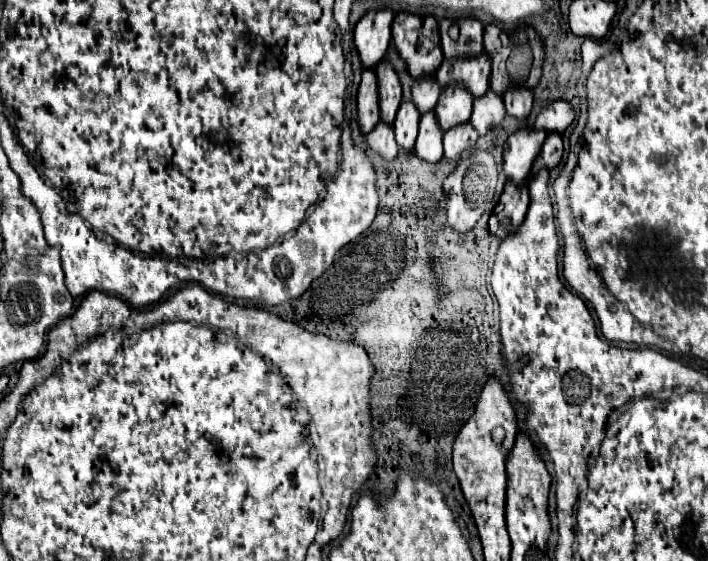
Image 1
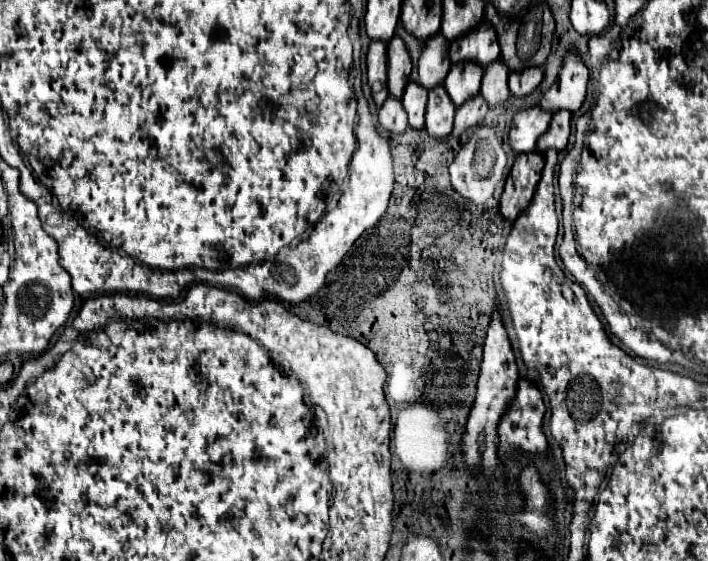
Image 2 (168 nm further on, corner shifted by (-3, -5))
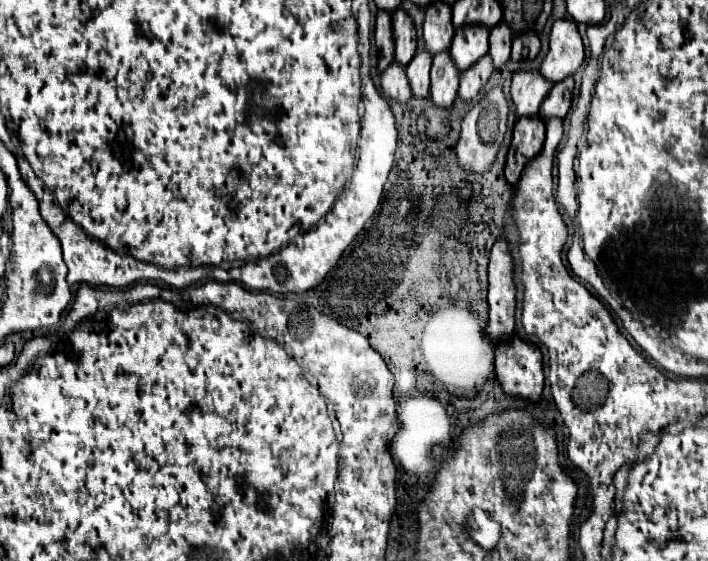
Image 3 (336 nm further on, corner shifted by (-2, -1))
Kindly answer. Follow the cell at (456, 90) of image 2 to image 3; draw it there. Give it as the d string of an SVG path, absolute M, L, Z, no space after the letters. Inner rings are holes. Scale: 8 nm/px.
M465 29L465 33L455 33L453 45L449 49L451 59L459 73L465 73L489 51L489 33L485 29Z

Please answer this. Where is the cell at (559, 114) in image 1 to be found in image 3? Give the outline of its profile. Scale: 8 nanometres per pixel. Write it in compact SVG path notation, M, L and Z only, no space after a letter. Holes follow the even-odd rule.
M567 19L555 21L549 37L549 53L541 65L541 75L551 83L561 83L577 73L583 61L585 49L577 25Z

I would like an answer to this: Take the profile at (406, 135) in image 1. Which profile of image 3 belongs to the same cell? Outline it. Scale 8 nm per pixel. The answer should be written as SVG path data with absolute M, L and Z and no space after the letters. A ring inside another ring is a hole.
M417 53L411 63L407 65L407 79L411 85L411 91L415 97L423 99L429 95L429 69L431 69L431 57L429 53Z

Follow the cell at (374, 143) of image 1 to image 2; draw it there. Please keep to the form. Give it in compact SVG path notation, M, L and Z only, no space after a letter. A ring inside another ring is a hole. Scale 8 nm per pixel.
M388 97L388 101L380 107L380 125L392 133L402 133L406 125L406 111L402 109L402 101L396 97Z

